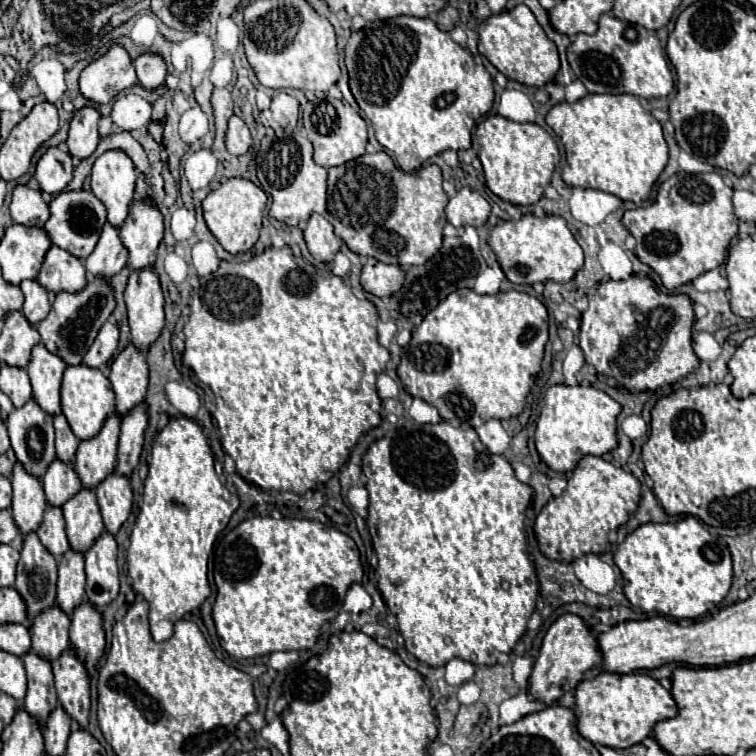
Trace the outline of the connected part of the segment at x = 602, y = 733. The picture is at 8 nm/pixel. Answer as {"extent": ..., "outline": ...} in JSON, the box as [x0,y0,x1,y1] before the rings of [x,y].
{"extent":[574,670,678,748],"outline":[[[602,670],[594,678],[582,680],[576,686],[574,698],[578,710],[578,732],[586,740],[610,748],[630,748],[632,744],[644,740],[656,722],[678,714],[670,692],[646,674],[616,674]]]}

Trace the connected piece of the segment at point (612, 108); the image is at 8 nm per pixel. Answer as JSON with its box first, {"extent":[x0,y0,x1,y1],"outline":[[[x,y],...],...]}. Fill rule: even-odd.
{"extent":[546,94,668,204],"outline":[[[586,94],[576,102],[560,102],[546,114],[546,124],[560,136],[566,153],[562,180],[568,186],[598,188],[640,204],[668,162],[668,146],[660,122],[632,94]]]}

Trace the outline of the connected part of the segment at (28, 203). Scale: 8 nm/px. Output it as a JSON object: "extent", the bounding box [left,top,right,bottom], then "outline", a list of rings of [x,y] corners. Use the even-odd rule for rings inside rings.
{"extent":[10,184,50,226],"outline":[[[18,184],[12,194],[10,204],[12,220],[26,226],[44,226],[50,216],[48,204],[42,198],[40,188],[32,188],[30,184]]]}

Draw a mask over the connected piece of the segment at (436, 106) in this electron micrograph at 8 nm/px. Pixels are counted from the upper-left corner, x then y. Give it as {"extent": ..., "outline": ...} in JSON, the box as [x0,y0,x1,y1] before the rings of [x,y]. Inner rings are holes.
{"extent":[344,16,494,172],"outline":[[[396,16],[396,18],[390,18],[390,20],[380,20],[380,22],[370,22],[366,24],[362,30],[358,32],[352,32],[352,36],[348,38],[346,42],[346,48],[344,48],[344,60],[346,60],[346,68],[348,68],[348,74],[350,74],[350,90],[358,102],[358,106],[364,110],[364,114],[368,116],[368,120],[372,122],[374,126],[374,132],[376,132],[376,140],[394,154],[398,166],[404,170],[404,172],[412,172],[416,168],[422,166],[422,162],[426,162],[428,158],[444,152],[444,150],[468,150],[470,148],[470,136],[472,136],[472,126],[476,124],[478,118],[482,118],[494,104],[494,84],[492,84],[492,78],[488,74],[488,70],[480,64],[474,62],[472,54],[468,50],[464,50],[462,46],[458,46],[448,32],[442,32],[438,30],[438,26],[430,20],[430,18],[414,18],[414,16]]]}

